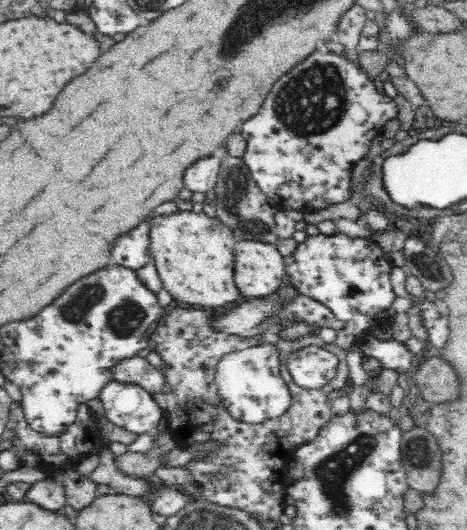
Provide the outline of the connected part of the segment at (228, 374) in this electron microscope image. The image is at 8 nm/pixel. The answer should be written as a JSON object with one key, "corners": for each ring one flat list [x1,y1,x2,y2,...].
{"corners":[[276,343,250,345,222,356,215,368,215,384,221,405,239,423,267,423,284,416,293,403,293,392,280,375,280,349]]}

